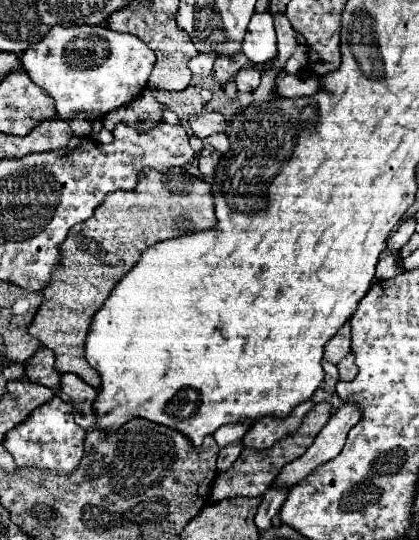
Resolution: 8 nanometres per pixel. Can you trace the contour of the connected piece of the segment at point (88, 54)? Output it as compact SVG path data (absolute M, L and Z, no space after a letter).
M59 25L51 29L51 35L47 35L47 39L31 45L23 53L21 63L31 81L49 91L49 95L55 99L59 119L71 121L77 113L83 113L89 123L95 123L97 119L103 119L107 113L119 109L121 105L131 103L131 99L135 99L135 95L139 95L147 87L147 79L153 71L155 59L155 53L131 33L117 33L105 25Z

